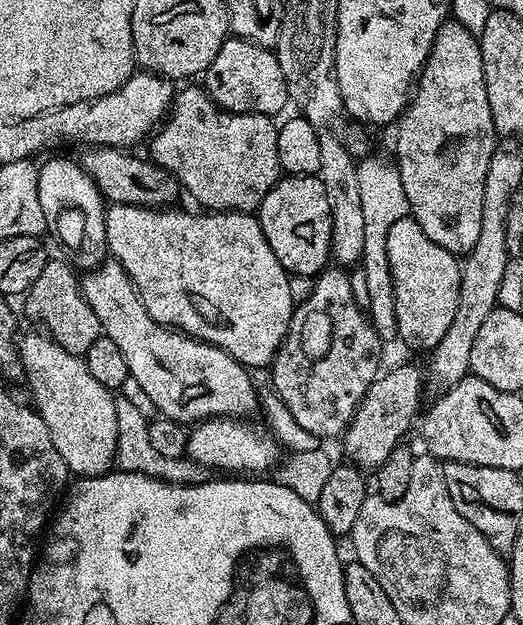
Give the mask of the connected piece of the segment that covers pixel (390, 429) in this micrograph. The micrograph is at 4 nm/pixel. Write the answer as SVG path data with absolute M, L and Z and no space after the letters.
M396 366L389 374L381 373L356 407L352 420L342 435L344 454L349 463L360 467L361 471L374 472L390 456L394 447L401 445L404 433L416 418L420 406L420 389L426 382L412 366Z

